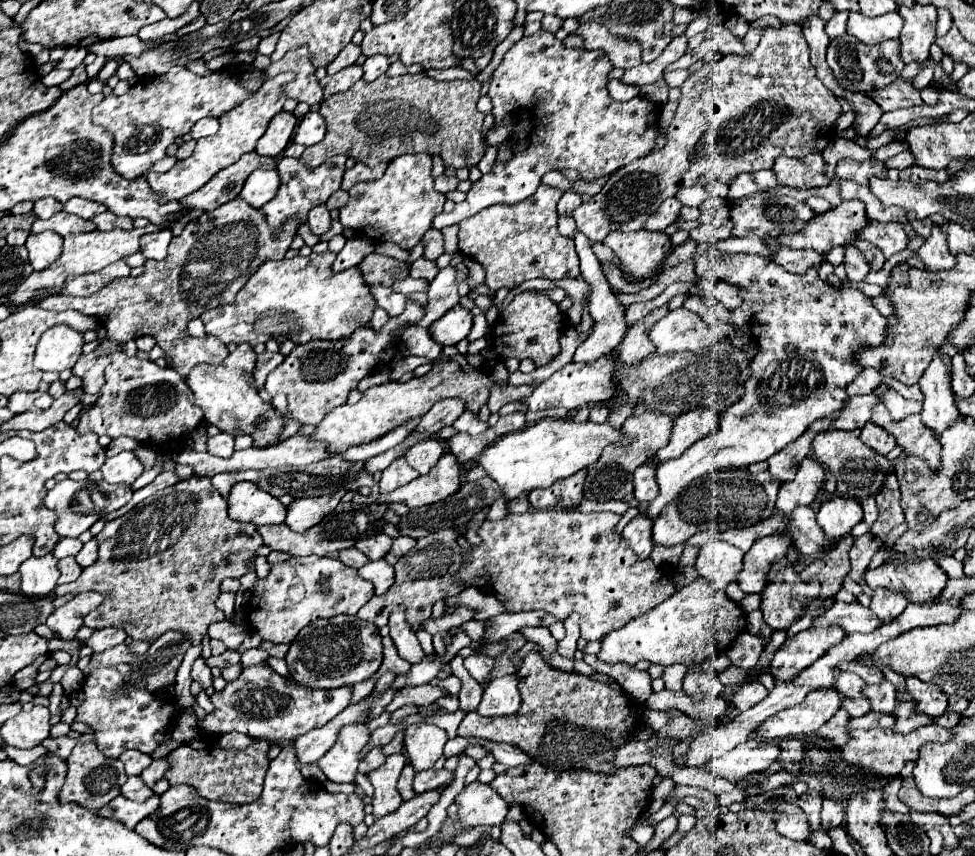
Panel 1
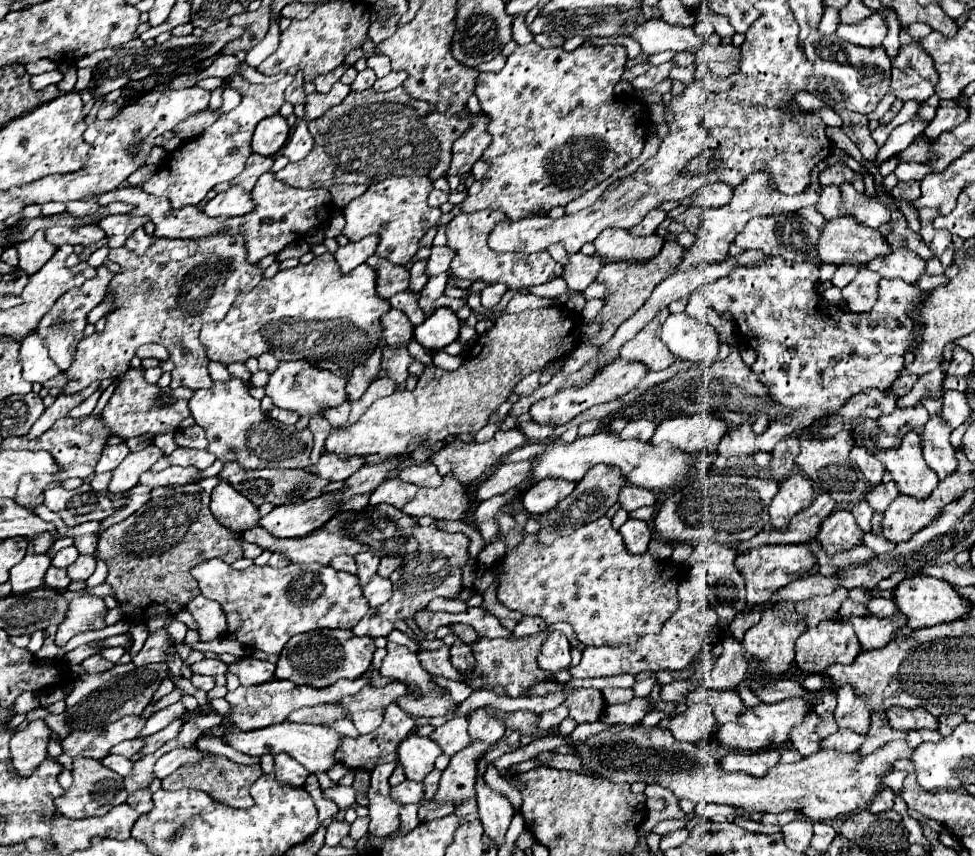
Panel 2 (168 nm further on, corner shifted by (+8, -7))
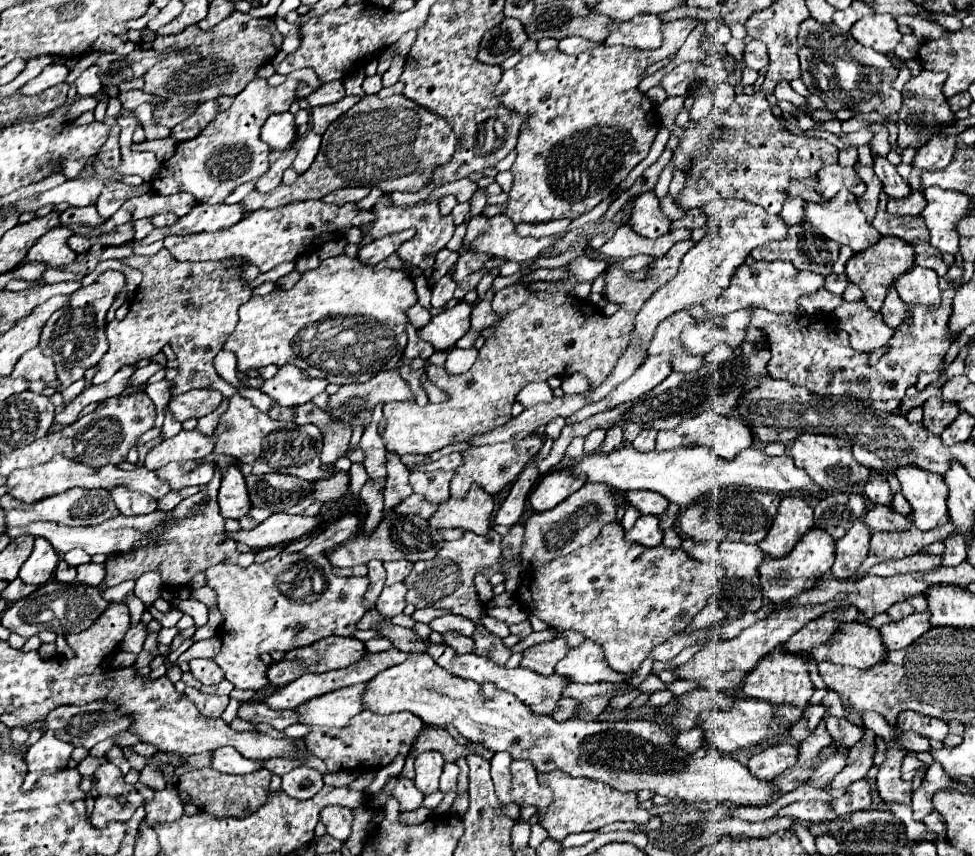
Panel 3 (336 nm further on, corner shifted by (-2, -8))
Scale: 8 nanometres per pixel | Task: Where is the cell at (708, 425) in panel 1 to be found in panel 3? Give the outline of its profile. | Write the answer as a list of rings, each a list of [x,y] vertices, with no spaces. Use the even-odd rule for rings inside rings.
[[[704,411],[696,417],[684,419],[676,429],[660,431],[658,441],[656,441],[658,451],[672,449],[672,447],[694,447],[694,445],[708,445],[716,451],[716,455],[720,455],[724,459],[732,459],[736,453],[740,453],[742,449],[748,449],[752,445],[752,433],[748,431],[748,425],[744,425],[744,421],[740,421],[732,415],[726,417],[726,415],[718,415],[714,411]]]

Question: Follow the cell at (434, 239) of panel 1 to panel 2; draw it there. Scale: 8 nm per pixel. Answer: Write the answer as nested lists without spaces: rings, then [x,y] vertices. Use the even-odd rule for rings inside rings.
[[[434,246],[432,254],[428,258],[428,266],[426,266],[426,274],[428,276],[438,276],[438,274],[446,274],[450,268],[450,262],[454,258],[454,250],[450,250],[448,246]]]

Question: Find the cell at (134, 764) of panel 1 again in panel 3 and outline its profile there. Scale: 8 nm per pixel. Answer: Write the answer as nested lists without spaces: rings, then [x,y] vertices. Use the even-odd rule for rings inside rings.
[[[112,747],[112,749],[108,751],[106,757],[108,757],[110,763],[114,763],[114,765],[122,771],[122,775],[126,775],[126,773],[130,771],[130,763],[128,763],[128,759],[124,757],[124,753],[122,753],[120,747]]]

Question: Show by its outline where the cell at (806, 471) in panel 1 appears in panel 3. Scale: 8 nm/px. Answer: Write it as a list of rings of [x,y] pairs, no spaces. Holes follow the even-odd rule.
[[[800,493],[784,495],[776,519],[758,547],[770,557],[784,557],[788,551],[792,551],[794,543],[798,543],[802,535],[812,527],[814,527],[814,517],[808,499]]]

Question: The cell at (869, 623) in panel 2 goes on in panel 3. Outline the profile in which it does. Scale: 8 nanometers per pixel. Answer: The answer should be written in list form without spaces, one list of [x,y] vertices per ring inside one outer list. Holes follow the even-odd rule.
[[[912,613],[900,621],[890,621],[882,625],[878,631],[882,635],[884,647],[888,651],[892,649],[904,649],[910,643],[914,643],[922,633],[930,629],[928,613]]]

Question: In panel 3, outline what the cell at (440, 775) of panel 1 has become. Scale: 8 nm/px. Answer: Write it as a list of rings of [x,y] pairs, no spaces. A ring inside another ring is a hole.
[[[392,777],[392,779],[386,783],[384,791],[382,791],[380,795],[372,797],[372,799],[368,801],[368,805],[380,809],[380,807],[384,807],[384,801],[386,801],[388,795],[394,795],[394,797],[398,799],[400,811],[414,811],[414,809],[418,809],[418,807],[422,805],[422,799],[424,799],[424,793],[416,789],[414,781],[410,781],[410,779],[406,779],[406,777]]]

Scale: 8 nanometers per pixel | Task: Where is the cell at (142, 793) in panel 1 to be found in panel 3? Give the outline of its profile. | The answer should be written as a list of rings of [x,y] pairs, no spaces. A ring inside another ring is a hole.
[[[176,789],[156,791],[154,799],[146,805],[146,819],[150,825],[164,823],[164,821],[176,821],[182,815],[184,815],[184,809],[182,809],[182,801]]]

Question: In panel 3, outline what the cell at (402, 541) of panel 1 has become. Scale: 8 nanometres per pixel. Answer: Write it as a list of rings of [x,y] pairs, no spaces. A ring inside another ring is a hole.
[[[390,561],[390,563],[384,563],[384,569],[388,573],[386,577],[386,585],[392,585],[392,583],[398,583],[398,581],[404,581],[412,569],[412,563],[408,561]]]

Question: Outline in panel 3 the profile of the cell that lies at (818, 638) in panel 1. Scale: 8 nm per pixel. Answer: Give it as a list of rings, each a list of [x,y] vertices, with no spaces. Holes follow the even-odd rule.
[[[842,623],[836,631],[838,637],[812,649],[812,659],[816,663],[828,661],[842,667],[870,669],[872,665],[886,659],[884,645],[880,643],[878,629],[862,623]]]

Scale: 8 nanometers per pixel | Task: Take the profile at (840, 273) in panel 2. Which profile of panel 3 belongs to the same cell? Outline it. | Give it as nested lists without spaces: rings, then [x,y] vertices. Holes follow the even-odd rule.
[[[830,273],[828,277],[826,277],[826,283],[824,283],[824,287],[828,289],[828,291],[832,291],[832,293],[836,293],[836,295],[842,295],[844,293],[844,289],[848,287],[848,277],[842,273],[842,275],[836,275],[836,273]]]

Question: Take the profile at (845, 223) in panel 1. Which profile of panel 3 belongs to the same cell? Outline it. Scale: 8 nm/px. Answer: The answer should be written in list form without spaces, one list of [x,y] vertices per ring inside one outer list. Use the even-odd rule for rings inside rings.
[[[880,237],[878,243],[874,243],[868,251],[860,251],[850,257],[846,263],[846,275],[864,291],[864,301],[872,311],[880,311],[880,303],[884,301],[884,295],[888,293],[888,287],[894,283],[898,275],[908,271],[908,267],[914,265],[914,251],[910,245],[906,245],[902,239],[896,237]]]

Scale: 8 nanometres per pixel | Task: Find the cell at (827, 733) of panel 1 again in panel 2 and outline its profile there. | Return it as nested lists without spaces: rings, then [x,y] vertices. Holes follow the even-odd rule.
[[[811,711],[805,720],[798,726],[794,726],[794,730],[790,732],[790,742],[800,754],[810,756],[812,752],[816,752],[820,748],[820,738],[816,736],[814,728],[821,721],[822,719],[814,711]]]

